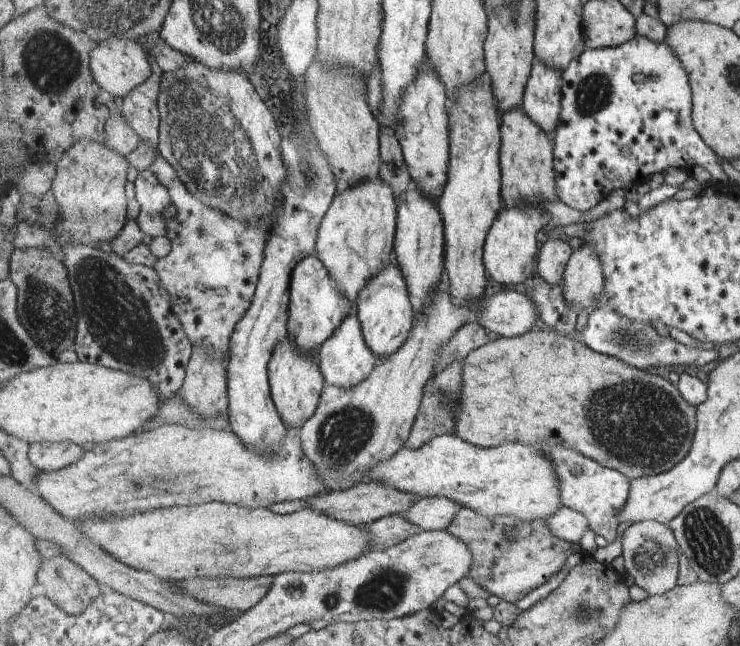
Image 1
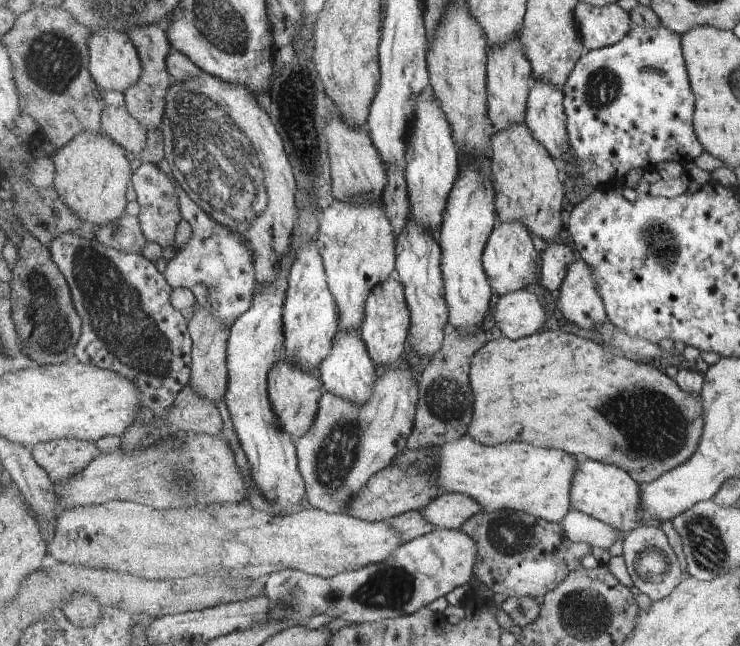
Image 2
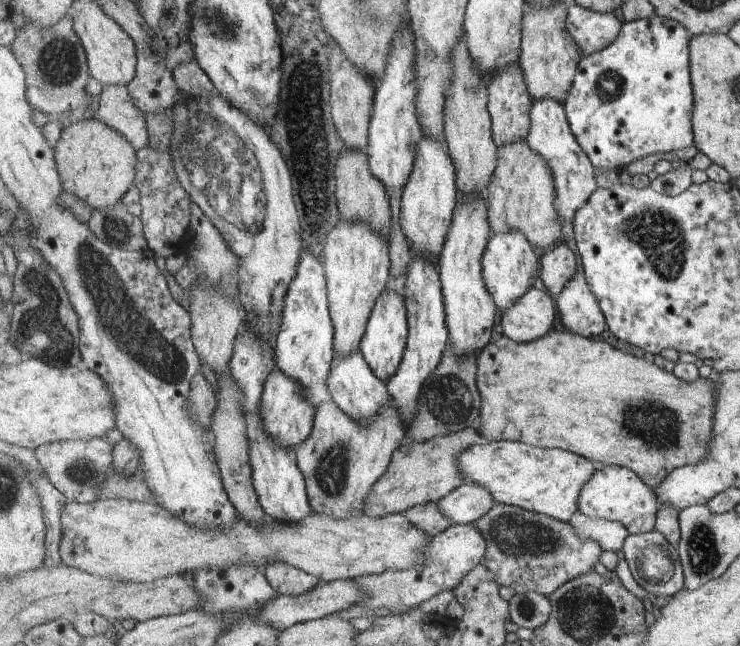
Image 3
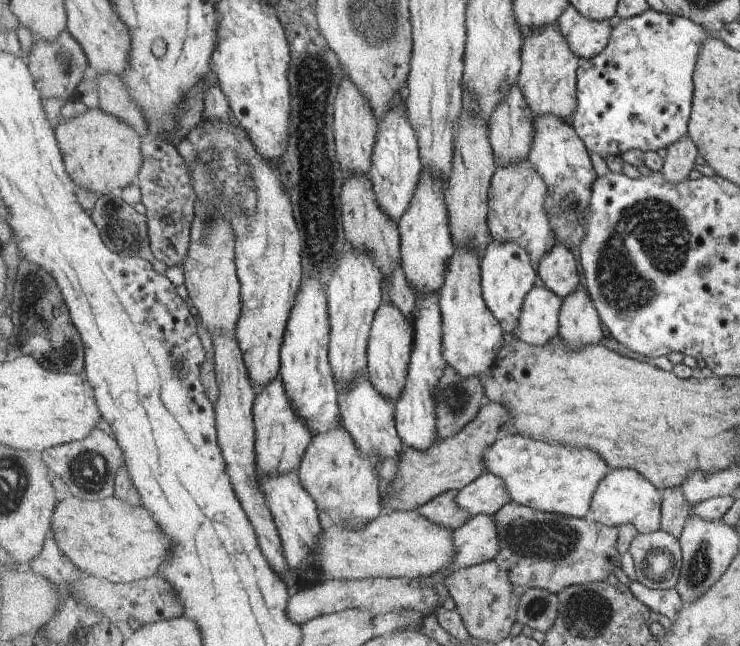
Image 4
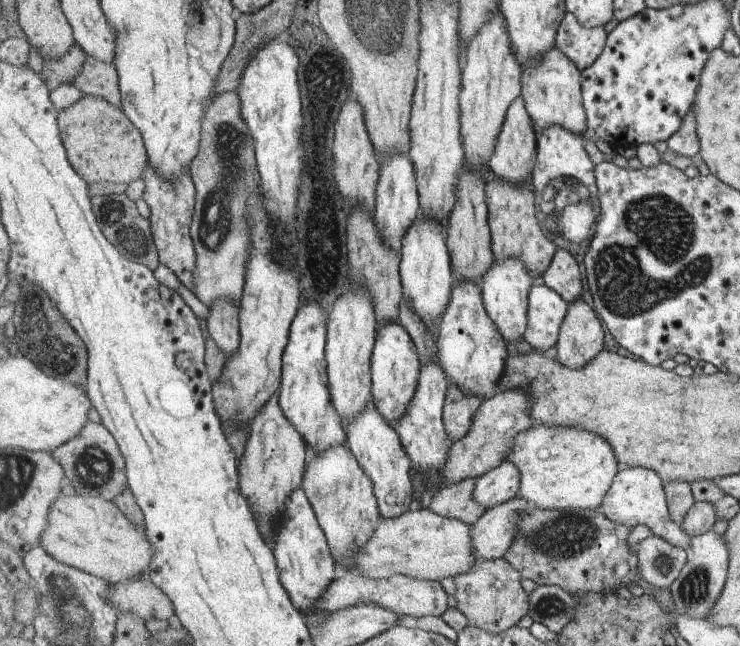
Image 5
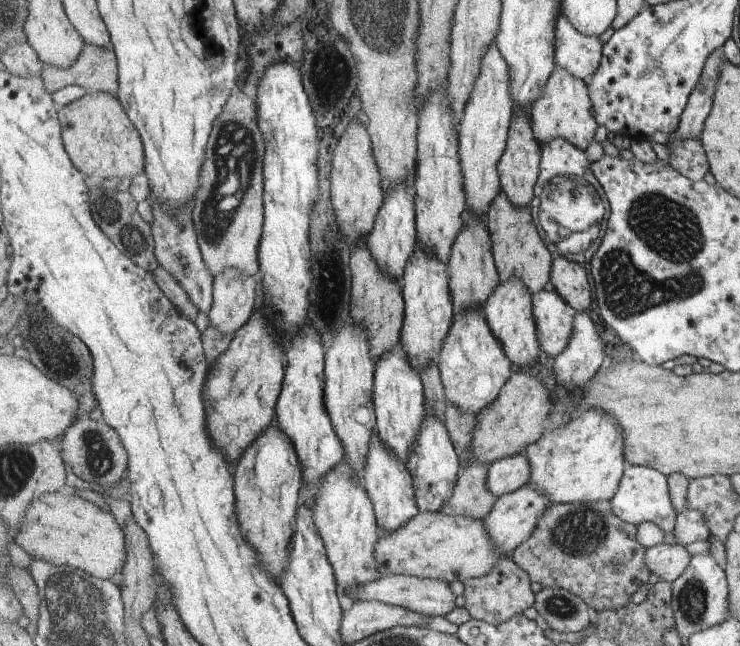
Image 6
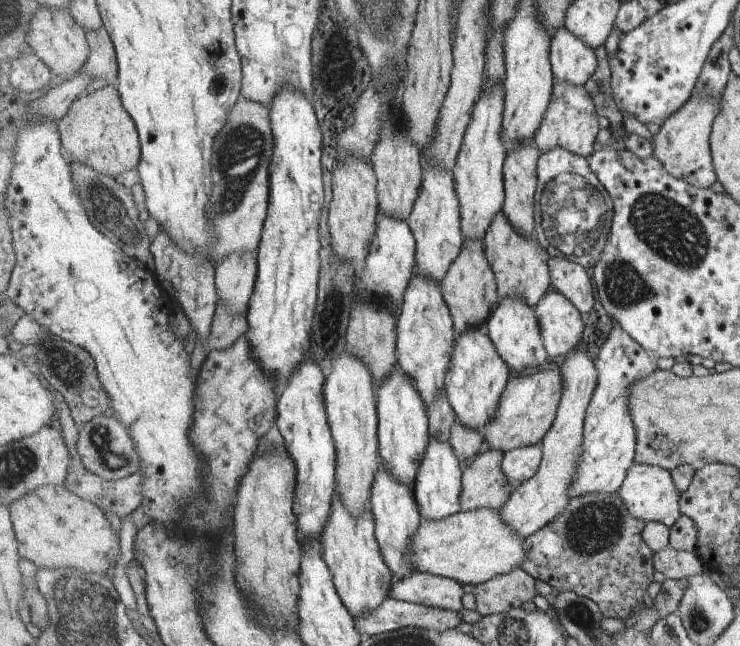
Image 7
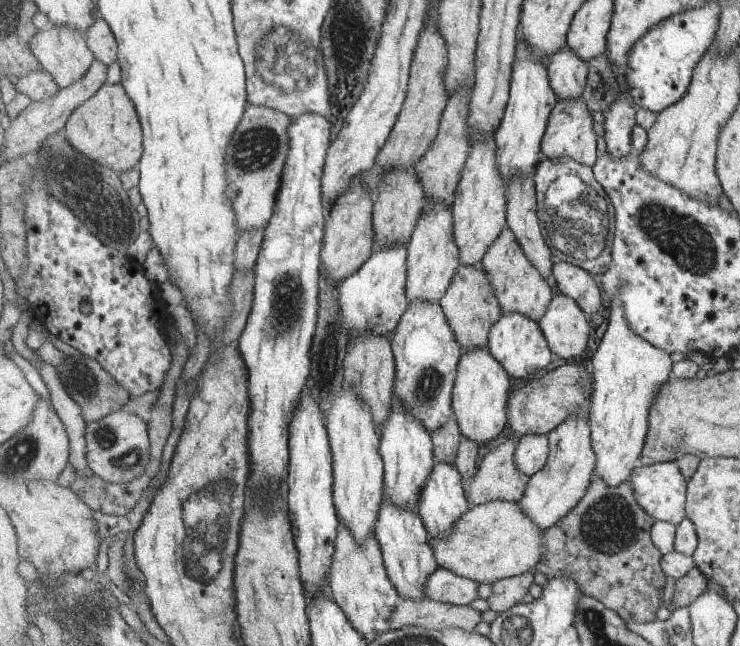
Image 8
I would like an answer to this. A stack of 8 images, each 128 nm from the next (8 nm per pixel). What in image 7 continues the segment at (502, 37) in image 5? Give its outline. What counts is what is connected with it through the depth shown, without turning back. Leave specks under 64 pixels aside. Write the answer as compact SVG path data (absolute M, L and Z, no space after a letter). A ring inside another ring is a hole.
M485 86L472 114L465 133L464 148L455 168L455 186L461 203L461 232L464 240L485 240L497 214L506 203L504 162L508 152L503 144L503 116L505 112L505 87Z

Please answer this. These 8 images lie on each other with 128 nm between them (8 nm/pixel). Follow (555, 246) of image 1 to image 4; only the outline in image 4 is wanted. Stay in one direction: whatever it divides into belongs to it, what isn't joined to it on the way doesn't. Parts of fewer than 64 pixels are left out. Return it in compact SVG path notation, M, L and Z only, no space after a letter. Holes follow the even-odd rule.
M558 244L543 262L538 272L544 284L564 298L579 288L579 262L568 246Z

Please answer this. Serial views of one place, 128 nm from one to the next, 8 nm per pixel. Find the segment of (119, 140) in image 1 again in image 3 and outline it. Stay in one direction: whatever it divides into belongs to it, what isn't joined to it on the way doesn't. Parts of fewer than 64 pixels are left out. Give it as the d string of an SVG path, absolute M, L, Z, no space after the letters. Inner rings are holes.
M104 85L99 94L95 116L121 132L137 151L148 146L149 132L145 113L135 104L135 98L131 96L127 85Z

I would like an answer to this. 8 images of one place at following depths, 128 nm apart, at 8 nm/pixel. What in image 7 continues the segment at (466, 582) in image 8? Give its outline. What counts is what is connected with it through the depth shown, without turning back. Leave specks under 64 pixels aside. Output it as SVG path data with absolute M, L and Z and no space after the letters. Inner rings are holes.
M415 573L411 578L396 580L391 597L399 600L415 602L425 606L437 606L445 610L463 610L463 584L437 574Z

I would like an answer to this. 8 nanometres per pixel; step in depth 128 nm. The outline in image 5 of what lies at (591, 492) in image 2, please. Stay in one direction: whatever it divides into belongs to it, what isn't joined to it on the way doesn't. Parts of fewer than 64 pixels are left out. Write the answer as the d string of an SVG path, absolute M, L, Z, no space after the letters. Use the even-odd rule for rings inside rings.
M628 467L619 471L613 486L609 488L603 506L598 508L609 520L619 522L625 526L636 527L645 524L655 532L655 535L665 538L677 548L688 551L691 548L691 539L675 520L669 518L669 508L667 508L667 496L665 496L665 486L663 479L657 472L645 467Z

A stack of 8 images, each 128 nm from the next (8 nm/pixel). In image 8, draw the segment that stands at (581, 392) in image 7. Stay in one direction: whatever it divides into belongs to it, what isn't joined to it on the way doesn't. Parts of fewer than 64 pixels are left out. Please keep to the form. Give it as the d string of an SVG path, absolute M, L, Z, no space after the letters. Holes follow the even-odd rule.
M580 412L552 430L549 436L551 452L545 468L531 477L525 496L519 503L521 510L546 530L565 518L585 498L597 470L597 454L593 450L589 419Z

